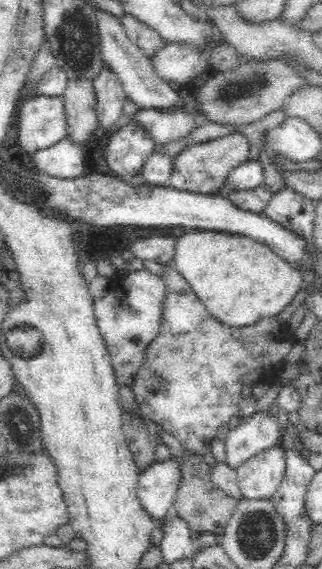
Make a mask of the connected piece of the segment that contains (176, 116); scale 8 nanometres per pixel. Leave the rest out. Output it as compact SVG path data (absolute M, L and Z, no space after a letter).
M141 109L138 110L132 118L127 118L132 120L135 124L138 124L156 144L165 144L180 138L185 137L189 134L195 127L198 127L201 122L204 122L204 118L200 114L196 114L196 111L189 113L188 111L183 111L183 109L176 109L175 111L161 111L158 109Z

